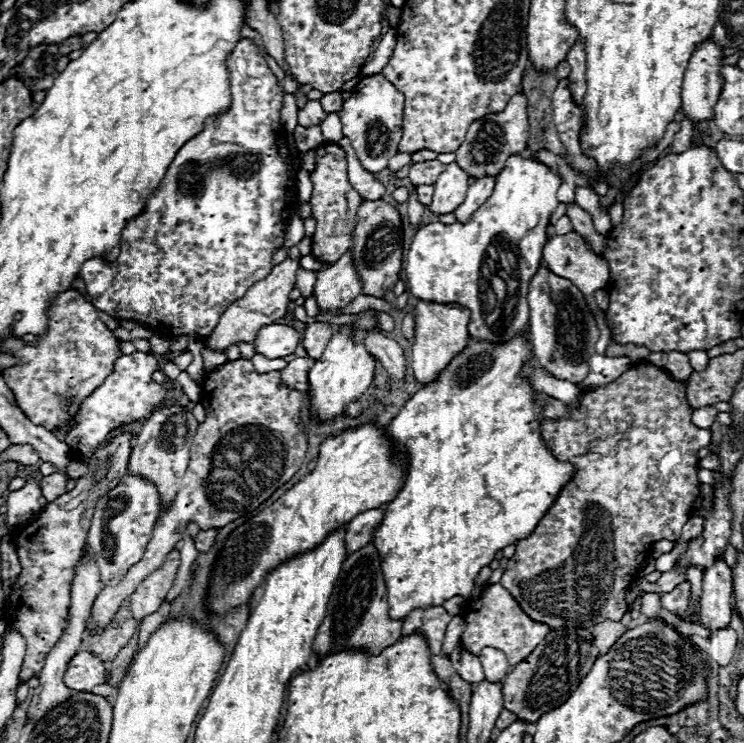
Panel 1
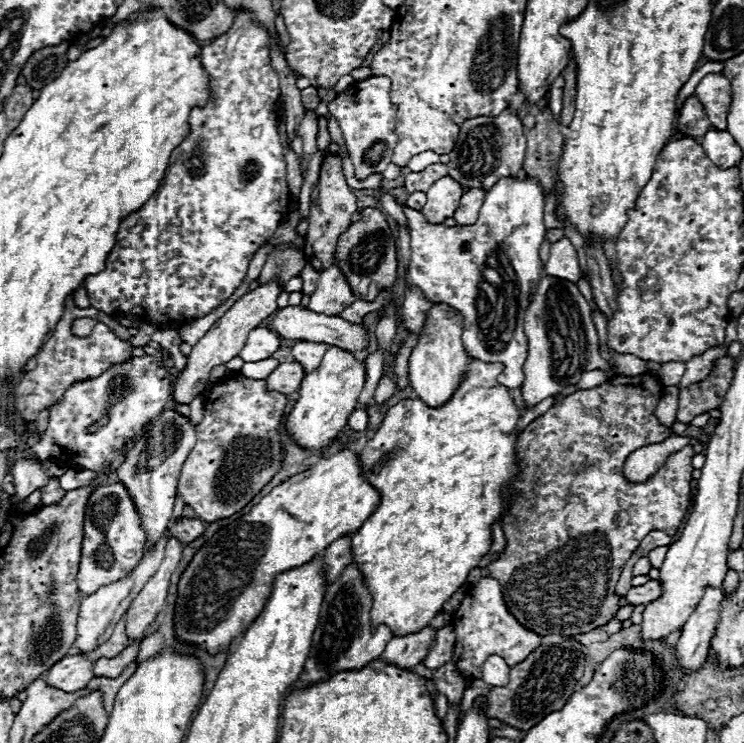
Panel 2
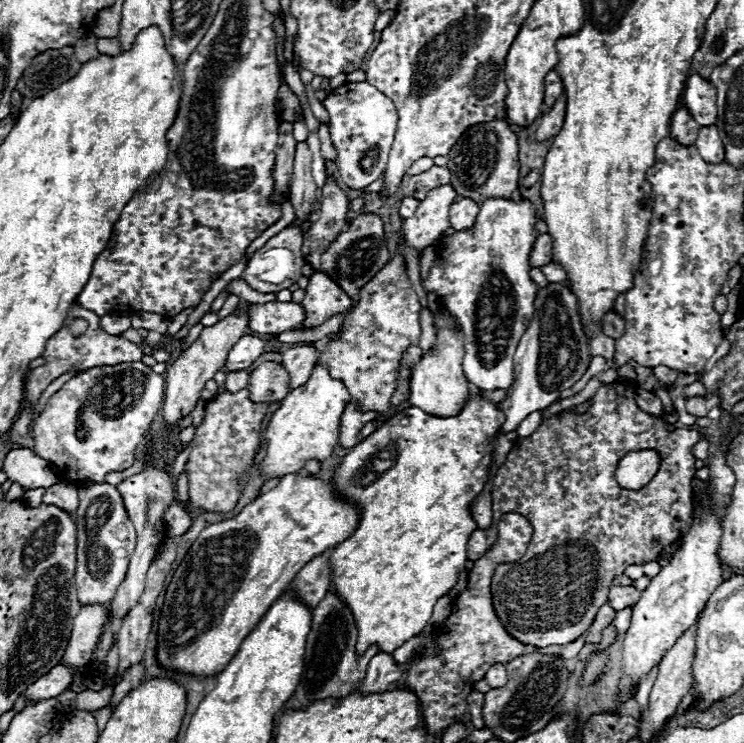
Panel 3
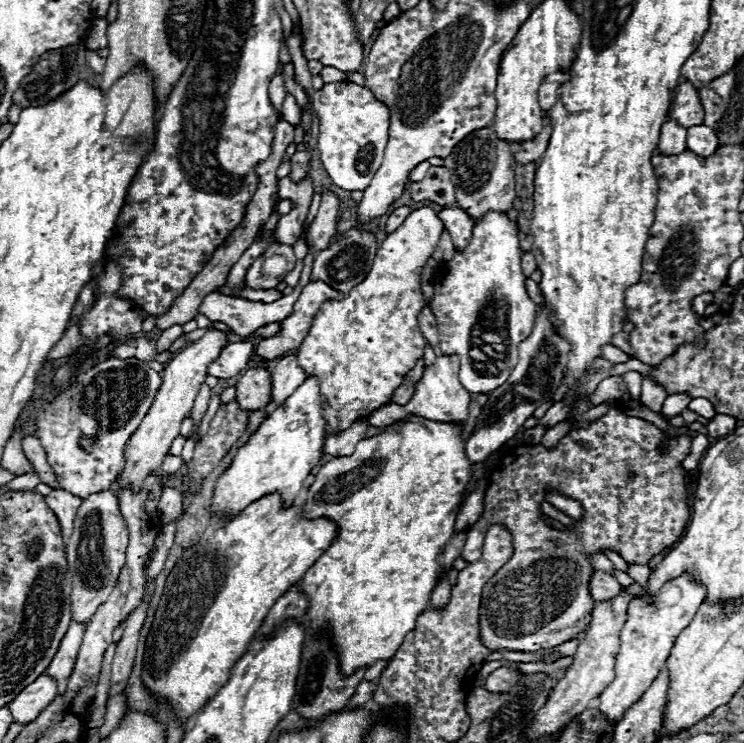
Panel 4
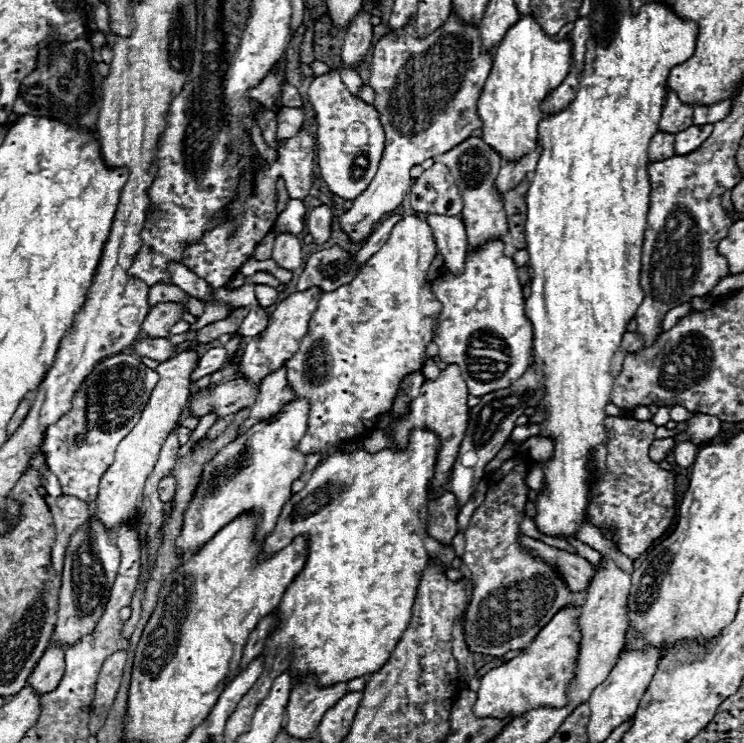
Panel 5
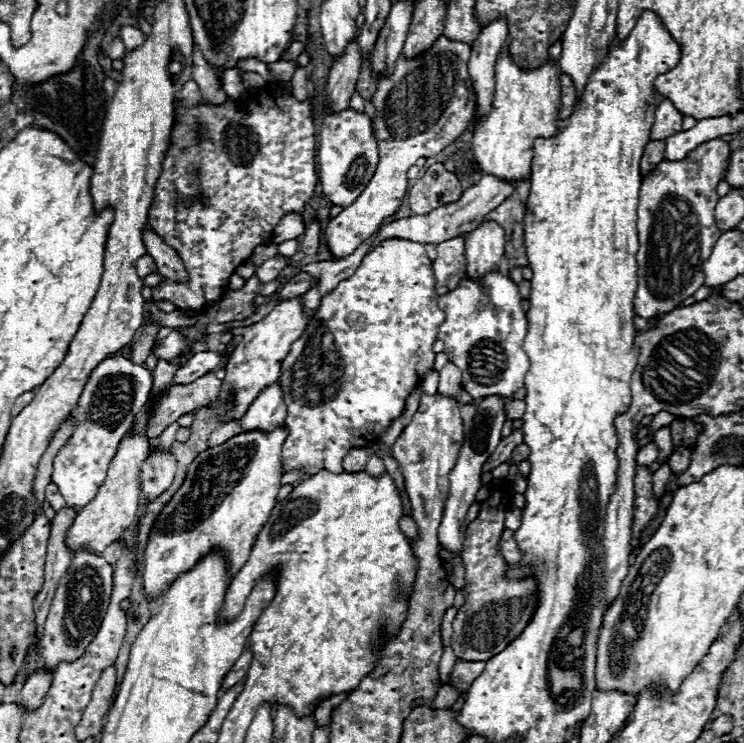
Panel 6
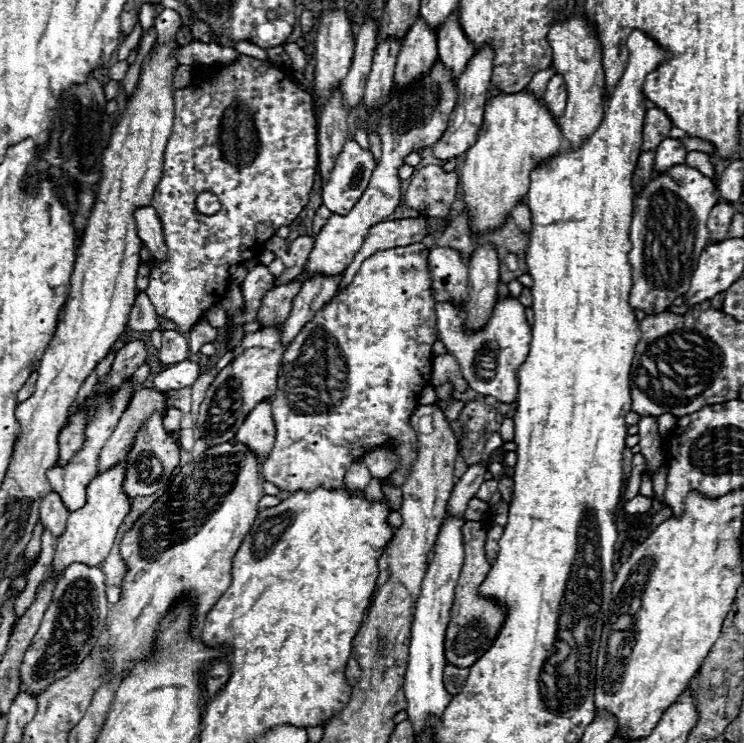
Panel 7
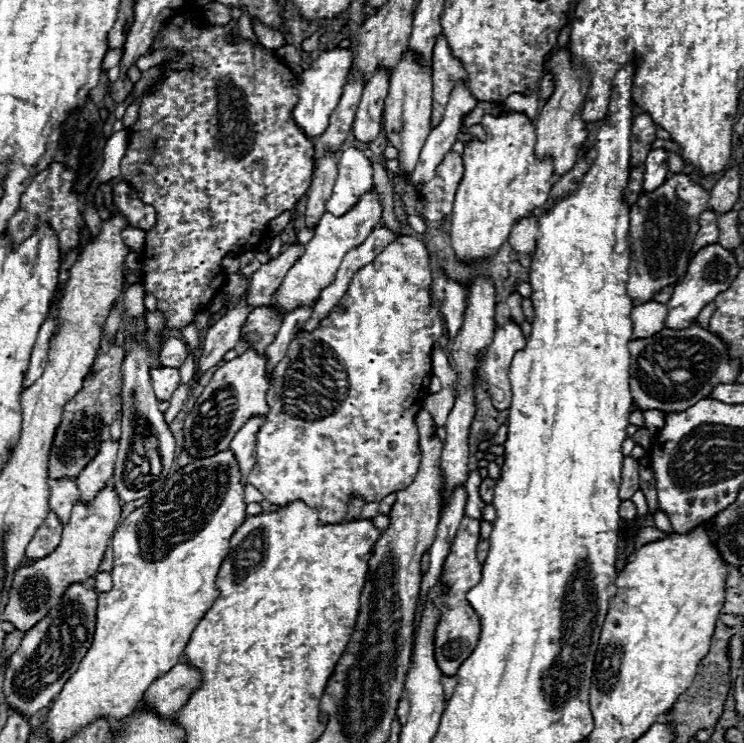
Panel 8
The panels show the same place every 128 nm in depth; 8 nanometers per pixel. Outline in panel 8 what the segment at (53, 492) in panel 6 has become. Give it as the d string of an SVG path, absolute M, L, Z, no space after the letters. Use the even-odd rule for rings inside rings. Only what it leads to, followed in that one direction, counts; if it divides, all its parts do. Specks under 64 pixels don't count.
M48 514L44 524L38 528L34 540L26 548L26 560L38 560L54 552L54 548L60 544L62 538L62 526L56 518L56 514Z

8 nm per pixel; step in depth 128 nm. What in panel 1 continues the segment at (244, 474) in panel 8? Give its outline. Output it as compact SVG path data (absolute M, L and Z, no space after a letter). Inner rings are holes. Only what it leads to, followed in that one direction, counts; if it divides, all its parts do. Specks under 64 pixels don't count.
M314 322L314 324L306 326L306 330L304 330L304 334L302 334L300 344L302 344L302 348L306 350L308 358L318 360L318 358L324 354L326 344L330 342L332 334L334 334L334 330L332 330L332 326L330 326L330 324Z

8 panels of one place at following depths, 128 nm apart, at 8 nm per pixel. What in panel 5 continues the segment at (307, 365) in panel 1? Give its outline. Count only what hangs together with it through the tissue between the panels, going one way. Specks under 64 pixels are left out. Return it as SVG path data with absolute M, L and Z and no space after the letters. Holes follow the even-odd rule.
M236 378L226 384L216 384L208 388L194 390L188 400L188 410L192 416L206 416L216 412L218 418L236 414L240 408L252 406L258 396L258 386L248 384L244 378Z

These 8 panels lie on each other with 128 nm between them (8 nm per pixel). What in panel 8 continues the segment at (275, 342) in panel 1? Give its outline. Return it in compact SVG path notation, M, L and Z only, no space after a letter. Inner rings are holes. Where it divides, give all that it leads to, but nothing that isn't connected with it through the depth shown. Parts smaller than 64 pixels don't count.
M154 368L154 372L152 372L154 394L158 396L160 402L170 398L170 394L176 390L178 382L180 382L180 374L176 368Z

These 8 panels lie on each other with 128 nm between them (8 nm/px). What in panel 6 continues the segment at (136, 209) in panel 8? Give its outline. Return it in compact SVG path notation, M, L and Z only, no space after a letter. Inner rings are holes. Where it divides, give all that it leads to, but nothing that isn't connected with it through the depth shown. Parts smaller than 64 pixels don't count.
M146 228L142 232L142 242L146 246L146 252L154 258L154 262L158 266L158 272L162 276L178 280L178 282L186 280L186 270L184 270L182 260L178 258L178 254L152 228Z

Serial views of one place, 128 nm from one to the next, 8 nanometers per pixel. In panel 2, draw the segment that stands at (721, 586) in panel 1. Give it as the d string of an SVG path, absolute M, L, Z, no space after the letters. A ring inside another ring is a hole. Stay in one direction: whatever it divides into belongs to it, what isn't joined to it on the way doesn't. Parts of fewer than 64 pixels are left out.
M708 588L694 612L690 614L690 620L686 622L676 642L676 662L678 668L684 670L684 674L692 674L704 664L710 648L710 638L720 618L722 598L722 588Z

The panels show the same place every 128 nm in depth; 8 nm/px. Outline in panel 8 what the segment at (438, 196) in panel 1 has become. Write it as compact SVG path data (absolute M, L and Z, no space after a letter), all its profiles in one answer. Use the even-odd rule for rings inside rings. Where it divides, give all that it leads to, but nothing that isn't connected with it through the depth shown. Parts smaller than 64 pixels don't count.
M398 236L394 242L390 242L376 258L374 262L366 264L362 270L358 270L342 296L340 304L332 308L332 312L326 316L326 320L320 322L320 326L314 332L298 332L298 336L290 342L290 348L286 356L280 360L280 364L274 368L274 378L270 382L268 394L266 394L266 404L268 404L268 414L262 424L262 428L256 434L256 464L252 472L248 474L248 482L256 486L264 498L270 504L276 504L278 508L284 508L296 500L302 500L306 506L318 510L318 518L324 524L340 524L348 512L348 498L358 496L364 502L380 502L384 496L404 490L416 476L418 466L420 466L420 446L418 446L418 430L414 424L414 418L418 410L424 406L432 378L432 348L438 342L438 338L444 332L442 318L438 307L434 304L430 286L432 286L432 264L430 264L430 254L424 246L422 240L414 236Z

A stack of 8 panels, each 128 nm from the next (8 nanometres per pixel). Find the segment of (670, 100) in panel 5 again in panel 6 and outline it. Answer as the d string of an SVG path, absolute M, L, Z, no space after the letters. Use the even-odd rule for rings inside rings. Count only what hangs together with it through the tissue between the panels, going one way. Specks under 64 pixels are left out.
M662 100L654 112L654 124L650 128L650 140L664 140L682 128L682 114L670 100Z

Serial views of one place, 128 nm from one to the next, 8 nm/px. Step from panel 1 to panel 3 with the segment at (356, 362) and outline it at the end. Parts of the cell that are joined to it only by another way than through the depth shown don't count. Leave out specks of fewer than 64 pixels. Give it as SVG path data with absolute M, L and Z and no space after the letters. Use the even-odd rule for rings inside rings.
M316 366L308 378L308 382L296 390L292 390L282 402L280 408L272 414L266 430L262 432L264 442L264 458L258 464L260 474L266 480L278 480L286 474L300 474L308 460L318 460L320 464L332 454L338 442L340 416L350 396L340 380L334 380L328 374L328 368Z

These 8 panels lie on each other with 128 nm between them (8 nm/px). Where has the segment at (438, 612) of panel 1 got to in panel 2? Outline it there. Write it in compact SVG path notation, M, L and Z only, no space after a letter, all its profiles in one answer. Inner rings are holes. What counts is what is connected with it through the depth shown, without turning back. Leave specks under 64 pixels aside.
M426 626L422 632L416 632L416 634L410 634L410 636L392 638L390 644L386 646L386 650L378 656L378 660L408 670L408 668L416 666L426 656L428 646L432 644L434 632L436 630L432 626Z

